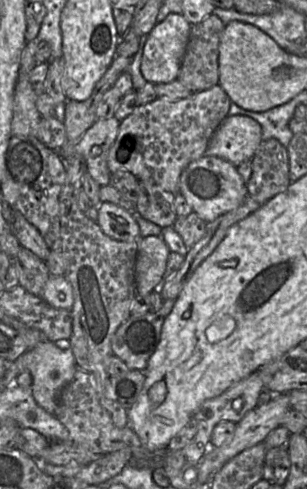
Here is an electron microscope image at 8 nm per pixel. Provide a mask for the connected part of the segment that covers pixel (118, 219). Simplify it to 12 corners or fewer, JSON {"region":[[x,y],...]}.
{"region":[[111,202],[98,206],[98,225],[117,241],[139,239],[139,225]]}

